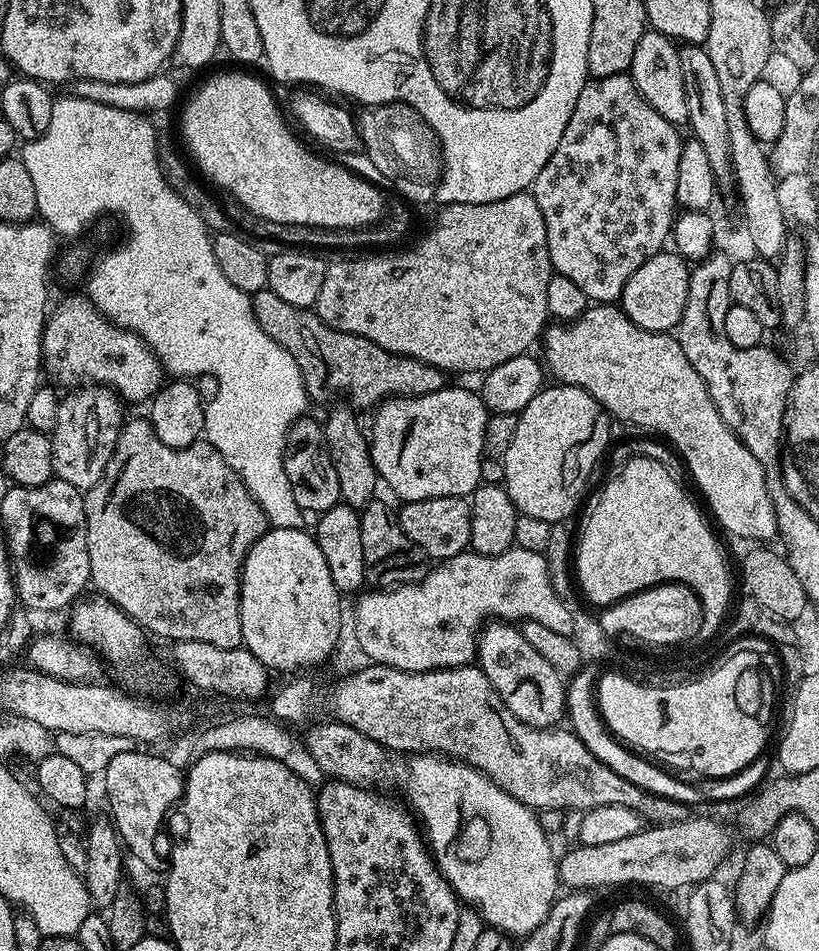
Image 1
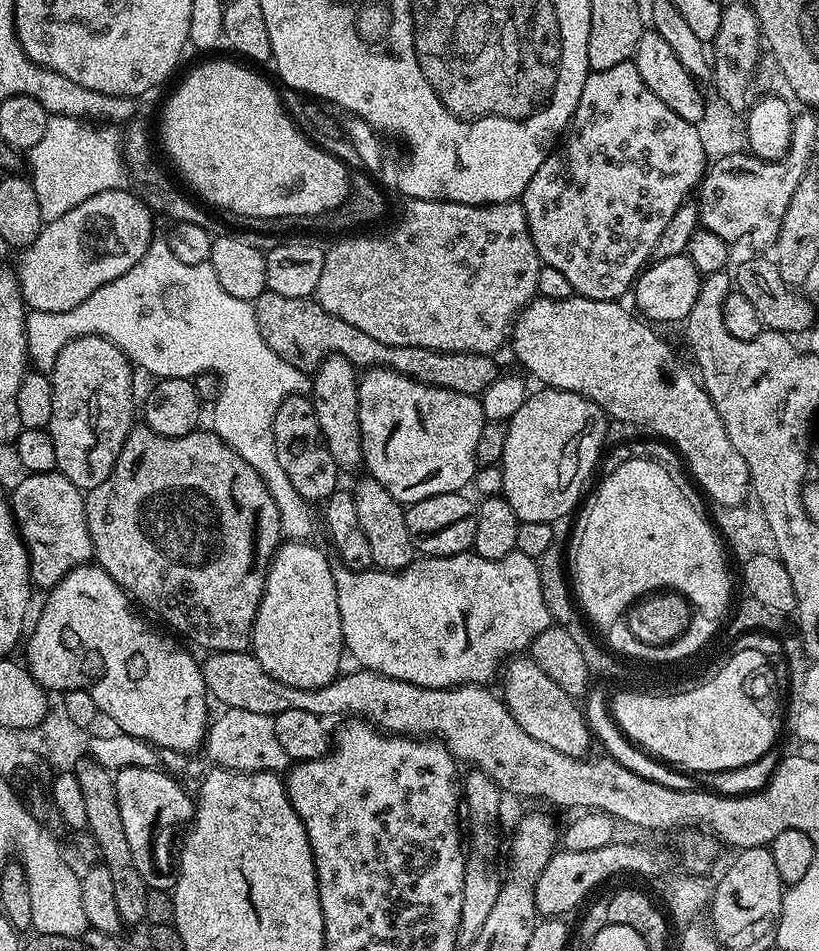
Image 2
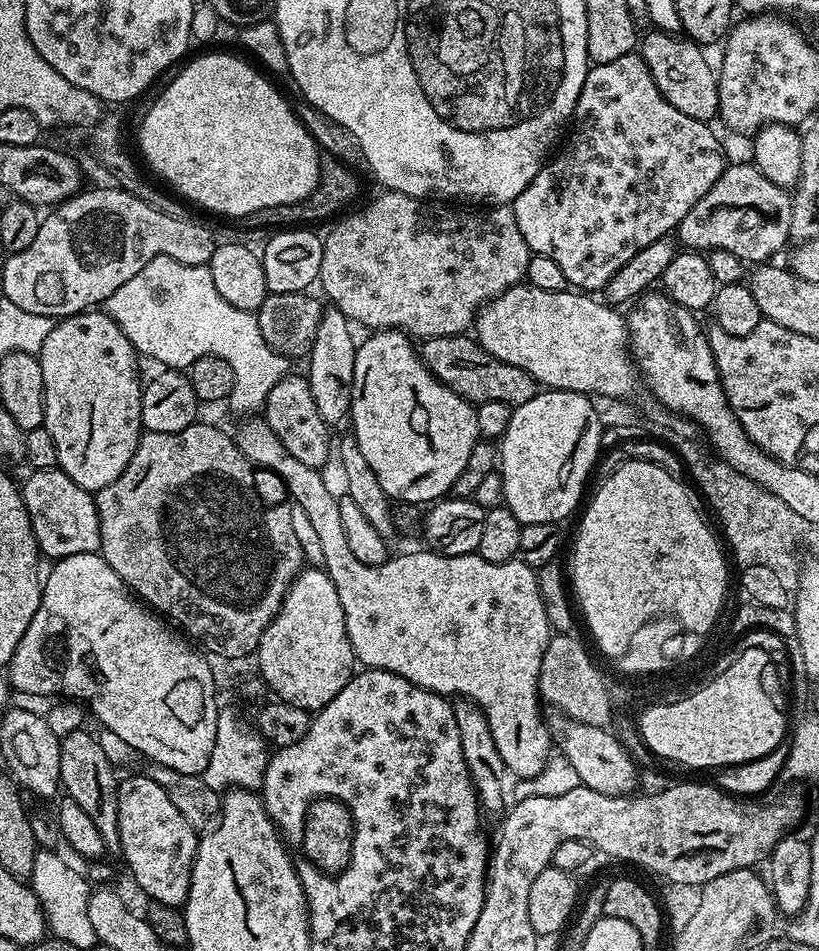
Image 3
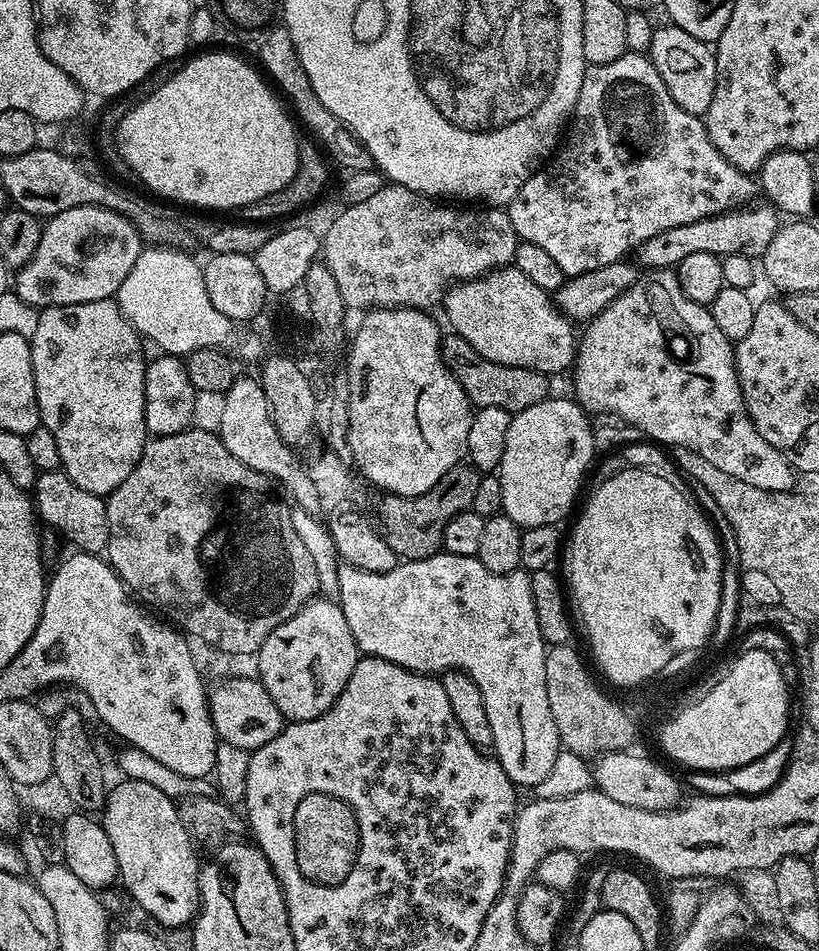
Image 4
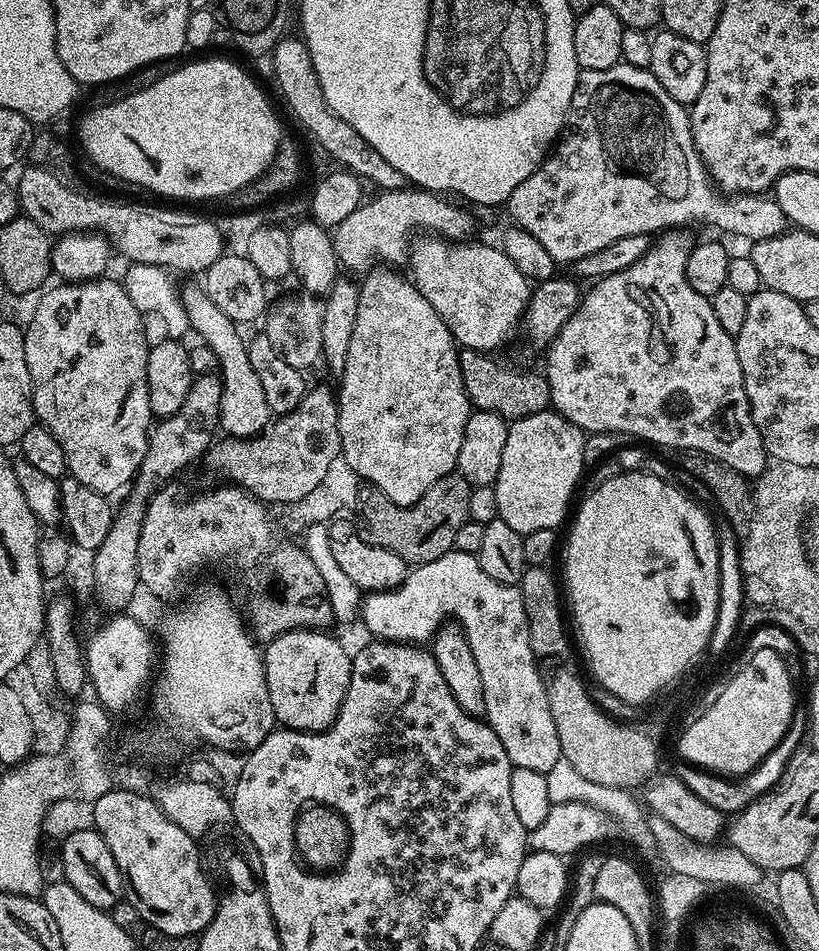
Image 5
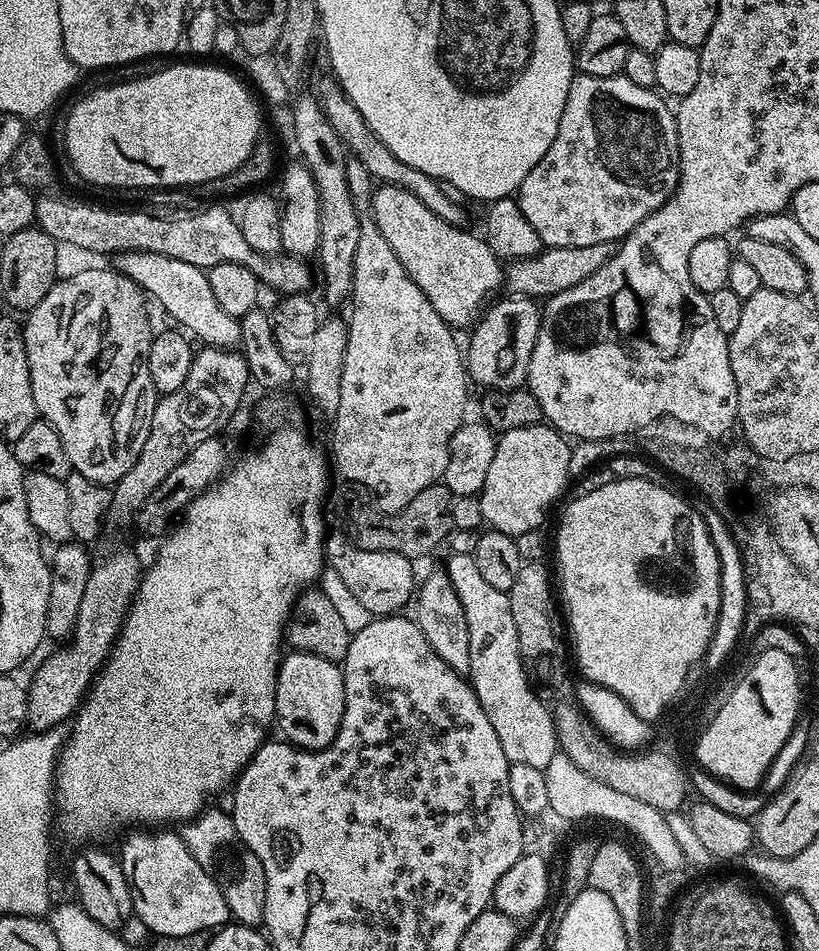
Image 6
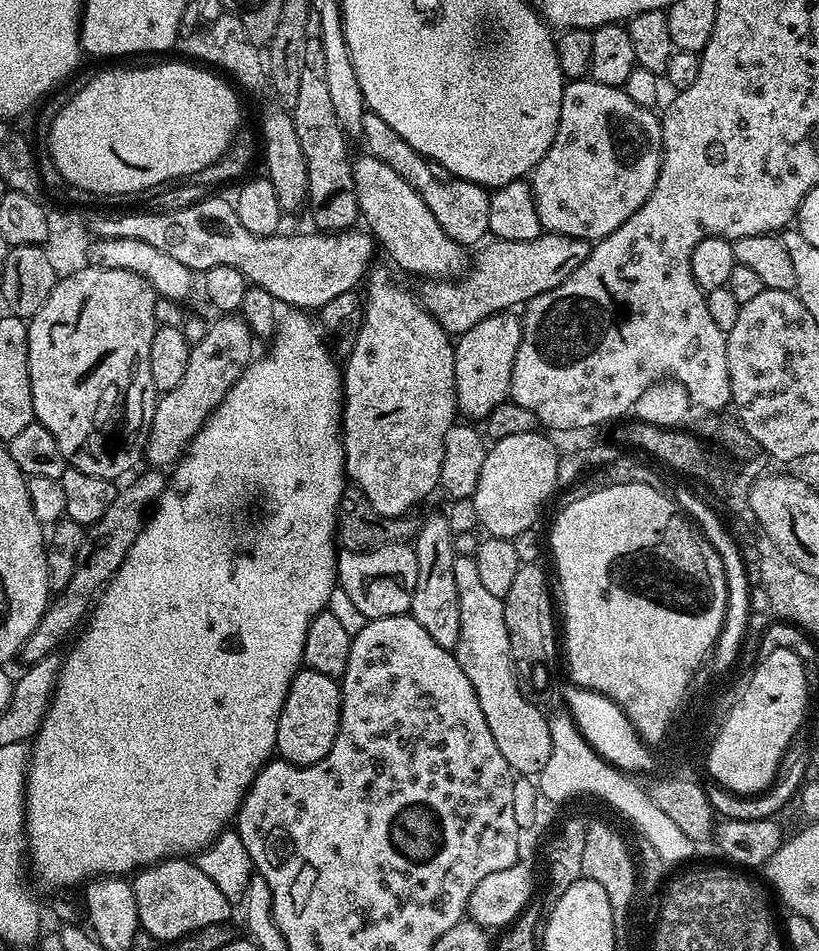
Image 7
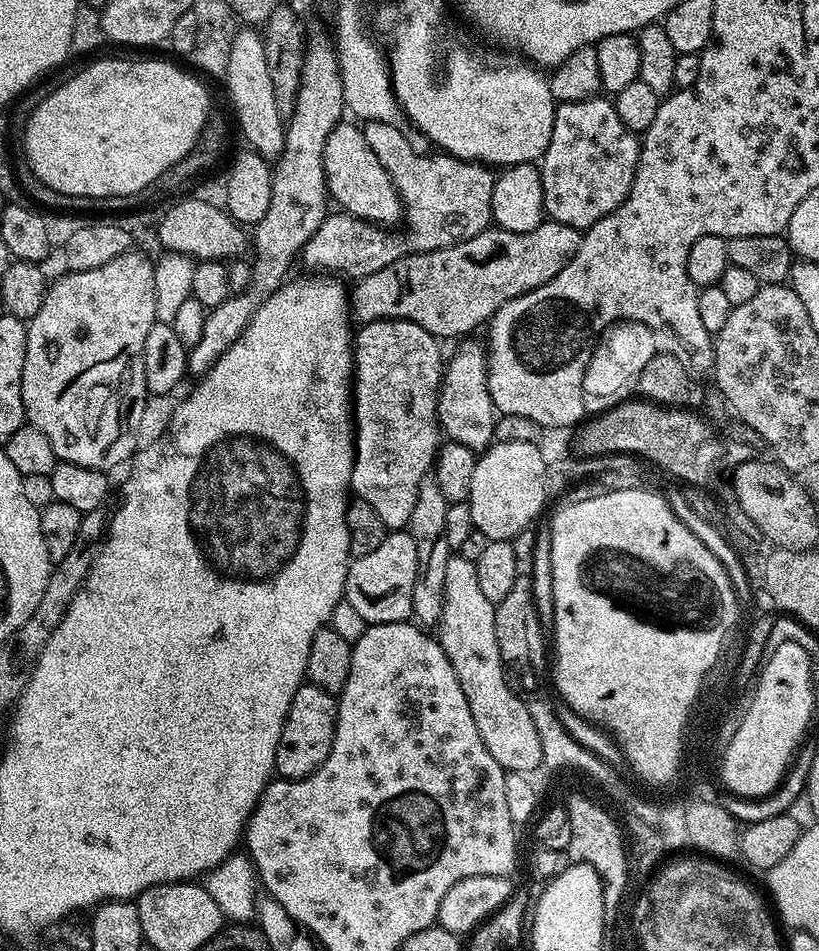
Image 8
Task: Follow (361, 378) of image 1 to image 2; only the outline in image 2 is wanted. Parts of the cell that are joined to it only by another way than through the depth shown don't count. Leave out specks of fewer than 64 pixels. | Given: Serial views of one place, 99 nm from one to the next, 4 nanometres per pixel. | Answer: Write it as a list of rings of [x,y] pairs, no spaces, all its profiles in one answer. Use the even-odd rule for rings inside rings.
[[[263,292],[254,301],[258,330],[274,350],[290,366],[312,374],[319,368],[327,356],[345,356],[357,369],[389,368],[403,376],[409,376],[419,384],[429,384],[431,388],[454,390],[458,394],[479,397],[496,381],[498,369],[492,356],[483,356],[473,352],[439,352],[426,346],[390,346],[362,334],[358,326],[342,322],[330,314],[315,298],[286,298],[286,294]]]

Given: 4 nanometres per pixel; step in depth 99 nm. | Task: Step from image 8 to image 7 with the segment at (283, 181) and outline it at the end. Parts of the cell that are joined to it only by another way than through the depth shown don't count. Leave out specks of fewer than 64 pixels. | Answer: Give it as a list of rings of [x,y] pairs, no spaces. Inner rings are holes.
[[[224,314],[220,320],[209,323],[202,342],[191,345],[186,362],[186,374],[174,390],[163,393],[157,399],[152,423],[146,428],[146,443],[143,459],[149,460],[151,467],[164,470],[175,465],[188,450],[189,444],[198,434],[198,430],[207,422],[212,411],[219,406],[222,398],[234,386],[245,368],[252,363],[252,343],[254,337],[248,325],[236,314]]]

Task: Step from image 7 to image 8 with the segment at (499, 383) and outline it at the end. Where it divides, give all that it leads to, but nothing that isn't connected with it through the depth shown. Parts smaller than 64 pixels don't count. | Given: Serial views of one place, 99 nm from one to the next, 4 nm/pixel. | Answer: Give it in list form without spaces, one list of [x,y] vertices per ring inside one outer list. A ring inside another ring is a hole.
[[[474,338],[459,341],[456,350],[445,363],[436,416],[441,431],[448,440],[460,442],[480,452],[493,441],[496,411],[489,392],[487,349],[481,341],[478,343],[472,339]]]

